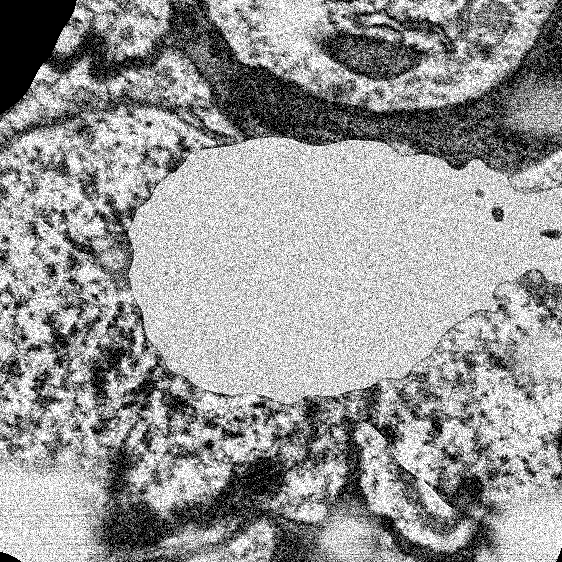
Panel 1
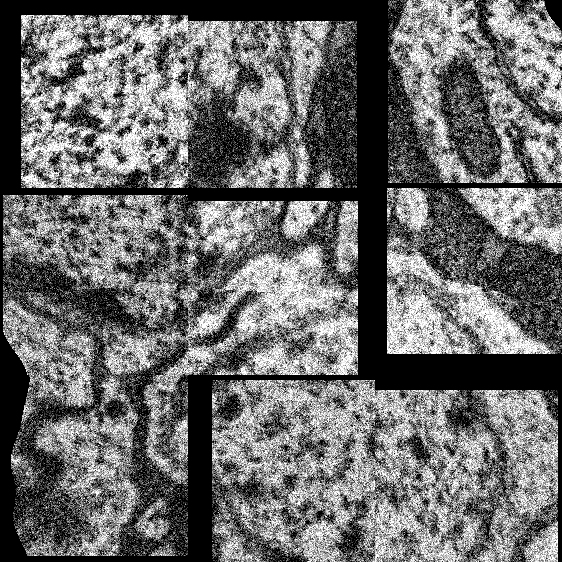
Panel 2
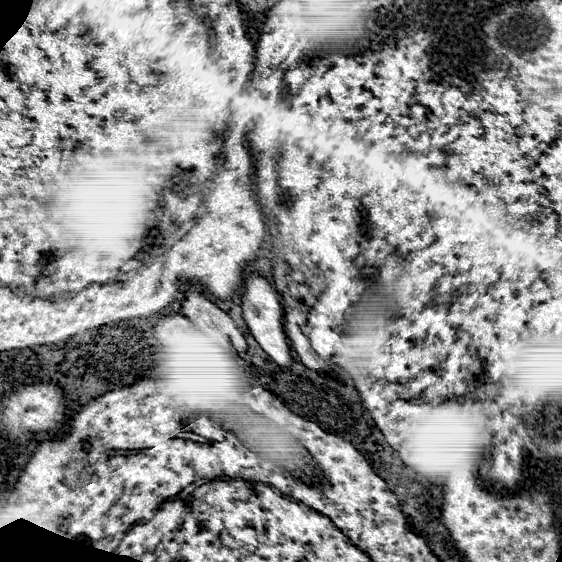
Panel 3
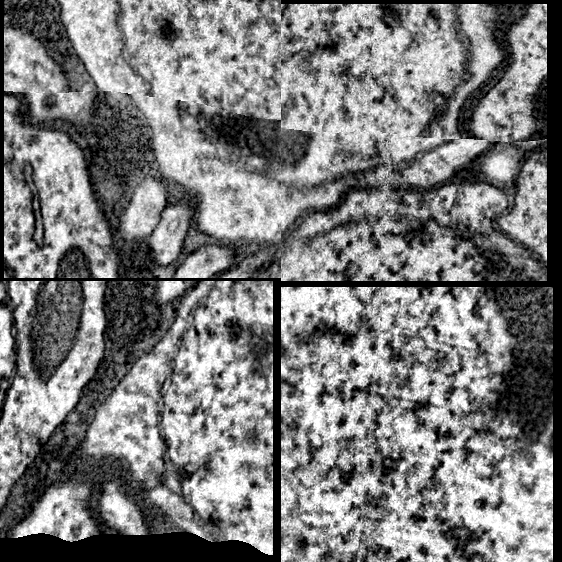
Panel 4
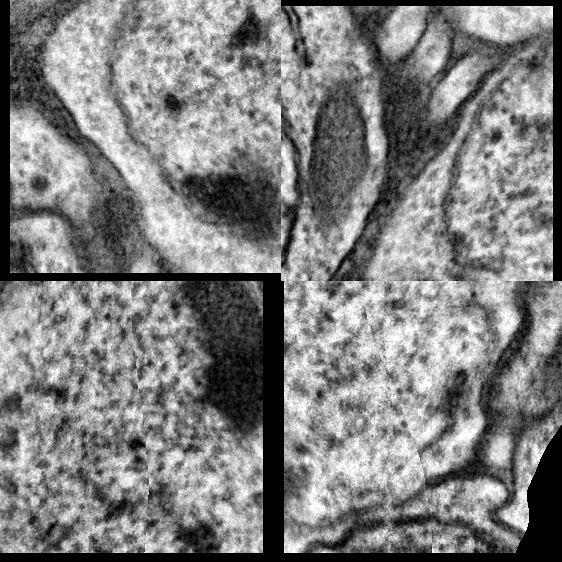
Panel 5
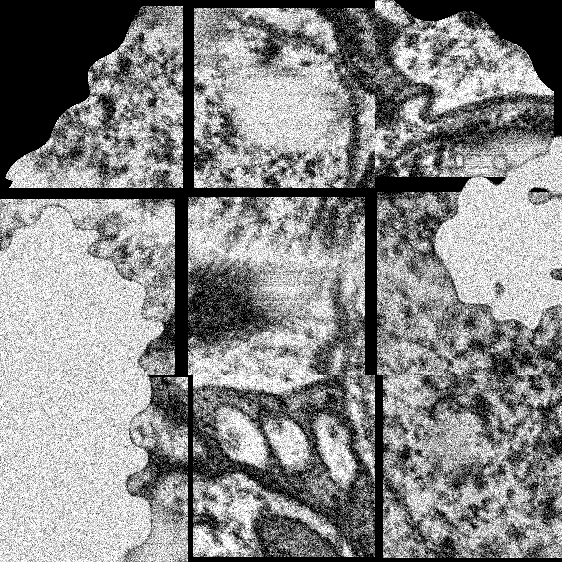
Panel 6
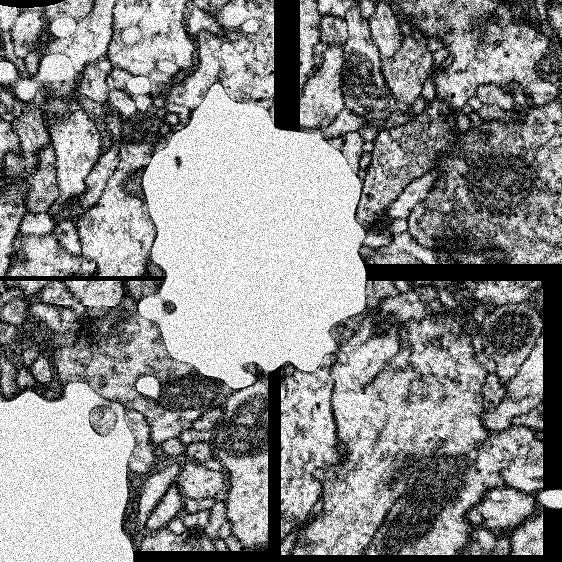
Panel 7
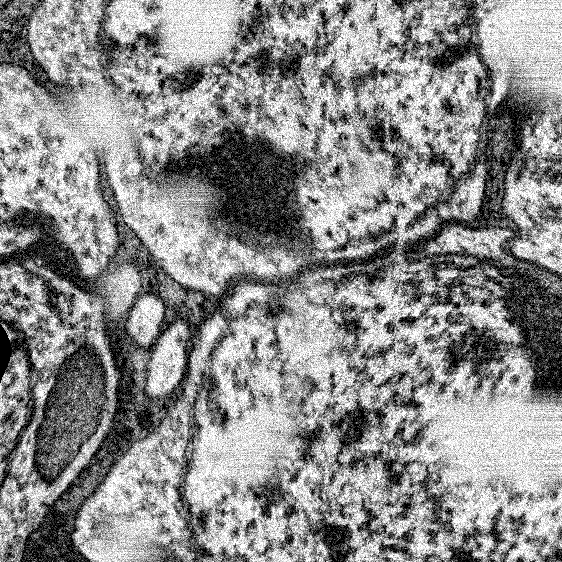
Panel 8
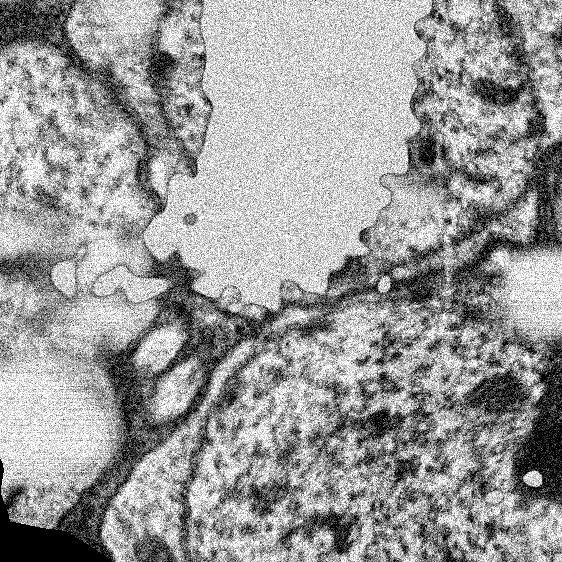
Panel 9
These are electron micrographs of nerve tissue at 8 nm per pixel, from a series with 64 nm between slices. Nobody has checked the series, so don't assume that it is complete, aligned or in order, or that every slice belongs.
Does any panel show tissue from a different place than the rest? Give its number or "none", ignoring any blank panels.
7

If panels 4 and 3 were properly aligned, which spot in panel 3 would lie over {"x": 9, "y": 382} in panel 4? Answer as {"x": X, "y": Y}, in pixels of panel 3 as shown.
{"x": 337, "y": 530}

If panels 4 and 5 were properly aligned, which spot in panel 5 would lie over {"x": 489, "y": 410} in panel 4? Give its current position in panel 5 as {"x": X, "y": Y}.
{"x": 198, "y": 405}

